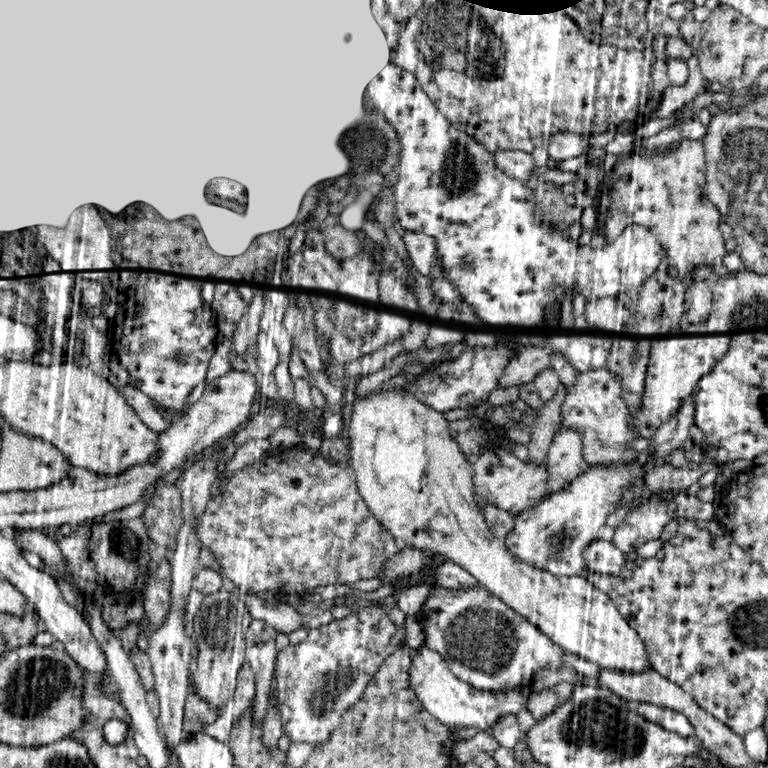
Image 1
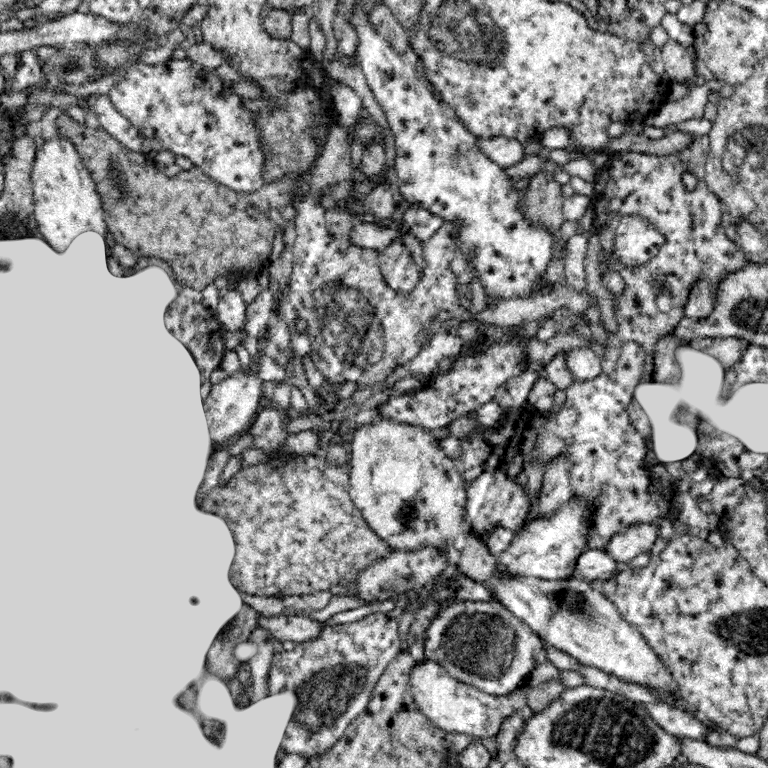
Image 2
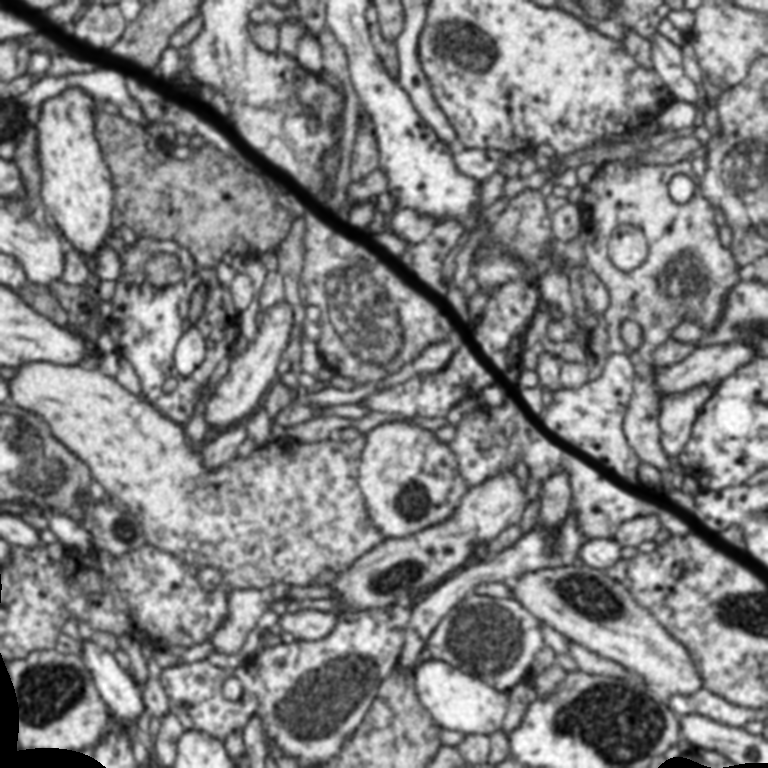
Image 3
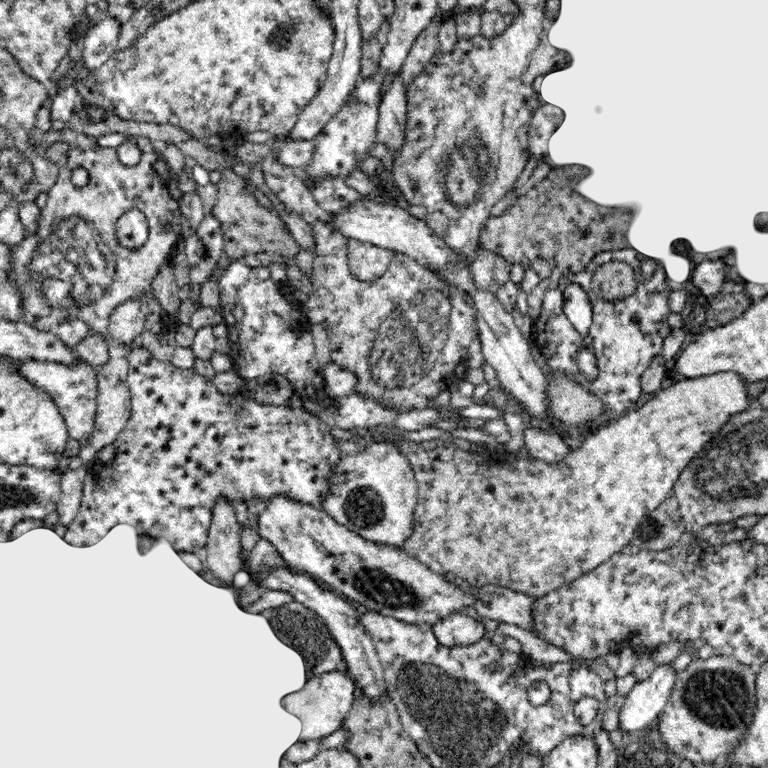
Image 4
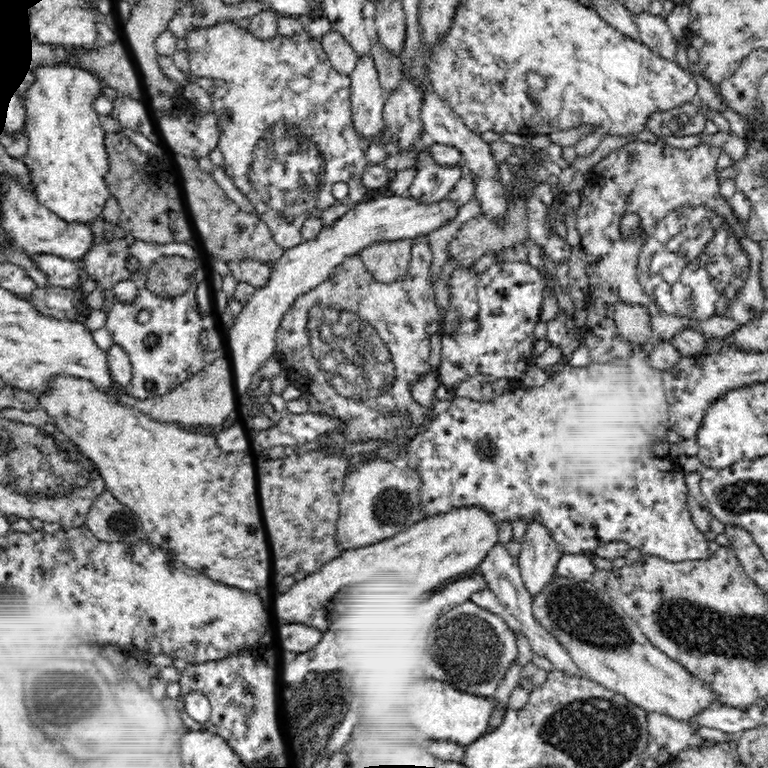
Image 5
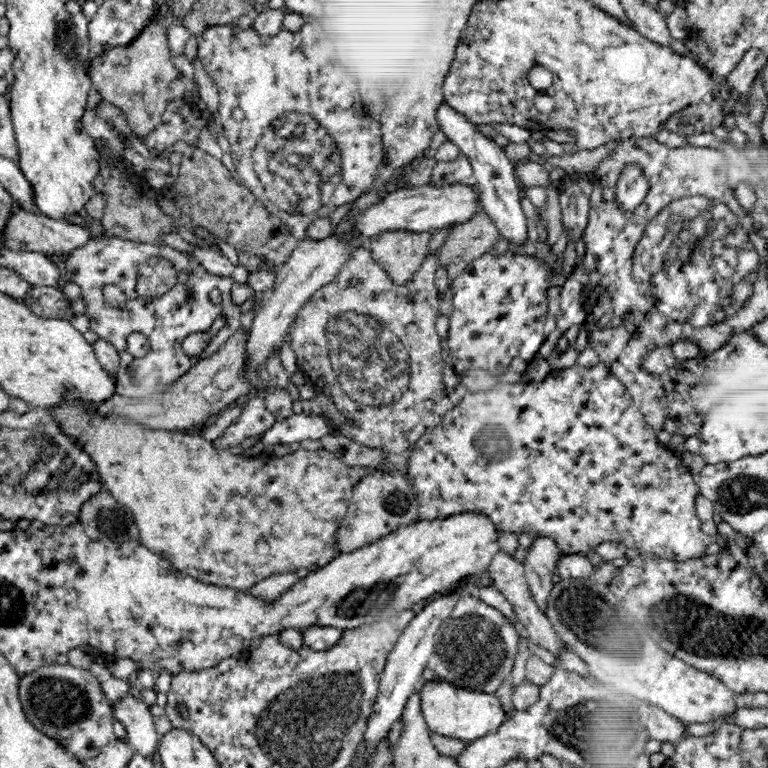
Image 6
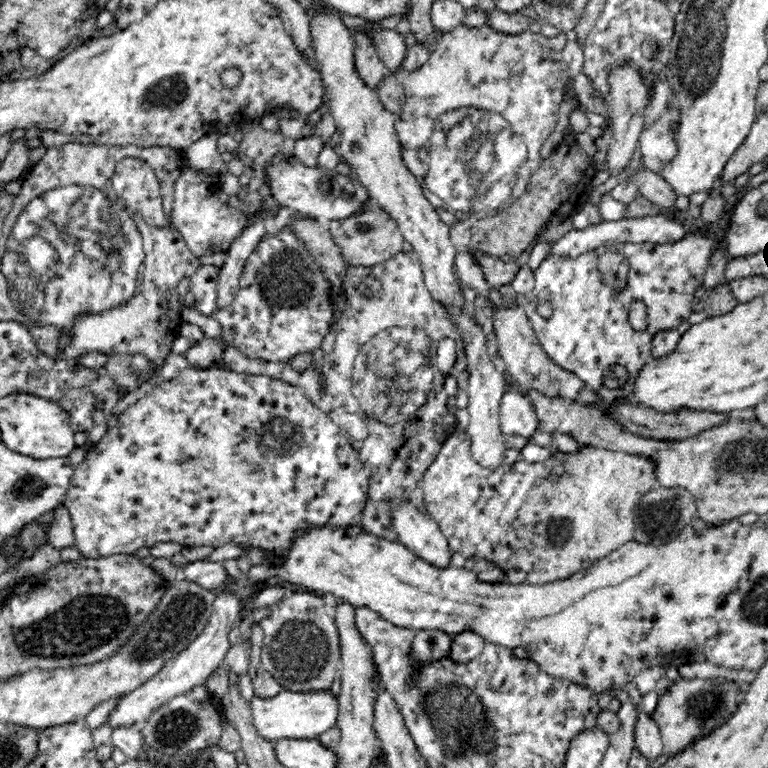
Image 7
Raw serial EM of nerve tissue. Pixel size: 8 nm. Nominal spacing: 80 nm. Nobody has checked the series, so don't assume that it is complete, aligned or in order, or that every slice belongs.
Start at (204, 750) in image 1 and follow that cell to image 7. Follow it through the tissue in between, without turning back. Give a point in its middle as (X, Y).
(587, 748)

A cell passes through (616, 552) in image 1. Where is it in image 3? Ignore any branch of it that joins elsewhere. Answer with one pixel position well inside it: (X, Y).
(601, 554)

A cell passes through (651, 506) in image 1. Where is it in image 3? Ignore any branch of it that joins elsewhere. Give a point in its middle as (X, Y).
(632, 534)

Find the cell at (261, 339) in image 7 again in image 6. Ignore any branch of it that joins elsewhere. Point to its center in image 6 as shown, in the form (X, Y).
(501, 304)

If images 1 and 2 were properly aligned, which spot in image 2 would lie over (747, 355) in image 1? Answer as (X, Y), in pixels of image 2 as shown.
(746, 367)

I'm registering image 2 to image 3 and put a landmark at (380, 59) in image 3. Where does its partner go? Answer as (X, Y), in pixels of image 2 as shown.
(389, 48)

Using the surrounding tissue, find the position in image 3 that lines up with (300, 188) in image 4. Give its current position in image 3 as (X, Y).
(455, 203)

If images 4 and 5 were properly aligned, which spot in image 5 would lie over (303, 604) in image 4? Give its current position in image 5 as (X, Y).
(457, 606)

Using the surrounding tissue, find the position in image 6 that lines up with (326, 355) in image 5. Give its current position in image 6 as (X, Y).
(340, 352)

